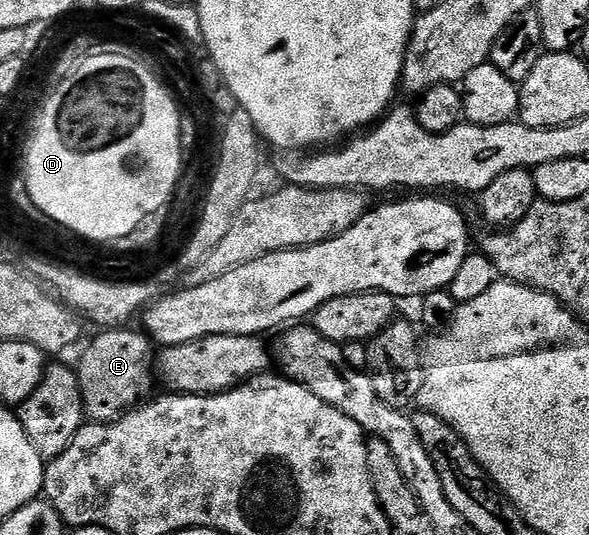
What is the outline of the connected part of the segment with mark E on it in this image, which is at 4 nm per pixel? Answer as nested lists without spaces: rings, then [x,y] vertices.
[[[103,329],[99,336],[83,351],[83,356],[77,362],[79,384],[83,394],[83,410],[88,420],[97,423],[109,423],[113,419],[138,407],[152,394],[151,386],[157,383],[157,347],[150,335],[142,330],[127,331],[131,329]]]

